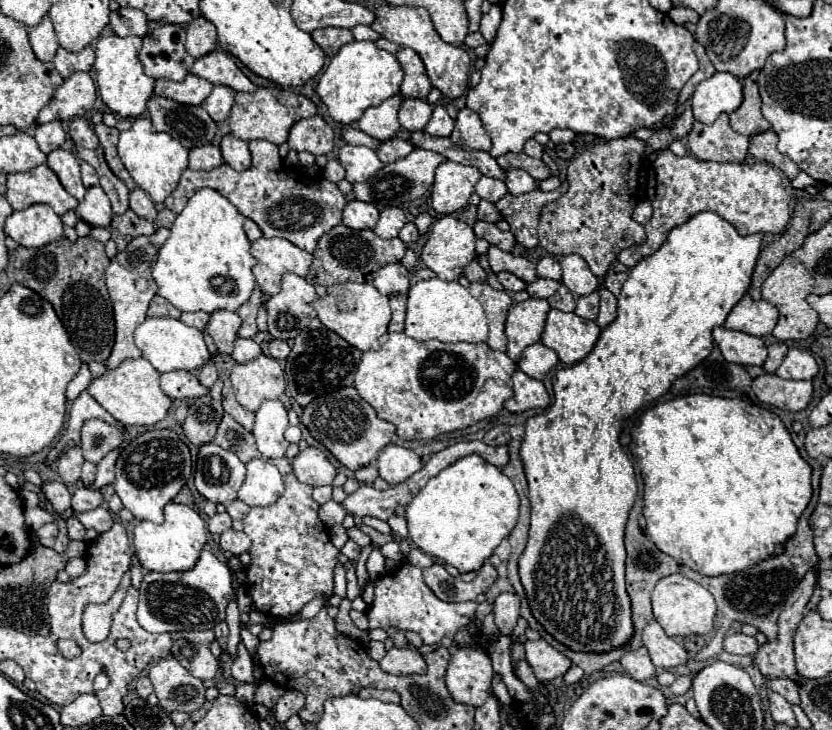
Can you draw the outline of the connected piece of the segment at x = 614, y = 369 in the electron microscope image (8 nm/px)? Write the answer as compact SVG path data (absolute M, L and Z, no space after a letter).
M698 212L692 218L688 218L684 224L676 226L670 230L666 242L660 246L658 252L654 252L652 256L646 256L642 260L638 260L636 266L630 268L628 280L622 286L622 292L618 296L618 316L612 324L608 324L594 350L580 360L578 364L566 366L556 370L554 374L554 404L546 408L546 412L536 414L532 418L526 420L526 436L520 448L520 458L524 462L524 470L526 470L526 478L528 478L528 498L531 506L530 514L530 536L528 536L528 544L524 554L520 556L520 580L524 584L526 596L528 596L528 604L532 608L532 614L536 616L536 620L546 628L548 634L552 634L556 640L560 640L562 644L570 646L572 650L584 650L584 652L606 652L612 650L624 642L628 642L628 638L632 636L632 618L630 618L630 598L626 594L624 588L624 560L626 560L626 550L624 550L624 526L628 520L628 512L634 504L634 498L638 494L636 488L636 476L634 476L634 466L628 460L628 456L624 454L620 442L618 442L618 434L620 434L620 426L622 420L628 418L630 414L634 414L640 406L660 398L662 394L668 392L668 388L672 386L672 382L678 376L684 376L686 372L690 372L696 364L700 364L714 346L712 340L712 328L722 326L726 316L730 314L730 310L738 304L738 300L746 294L748 286L750 286L750 276L756 264L756 258L760 254L760 246L762 246L764 234L756 232L756 234L748 234L748 236L740 236L738 230L722 220L718 214L714 212Z

